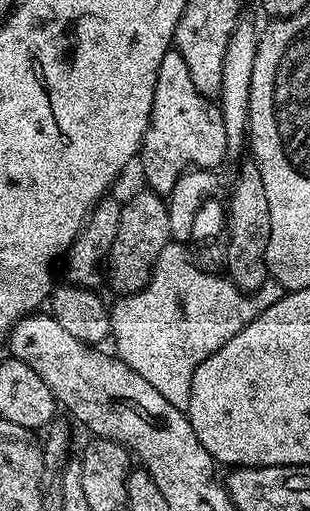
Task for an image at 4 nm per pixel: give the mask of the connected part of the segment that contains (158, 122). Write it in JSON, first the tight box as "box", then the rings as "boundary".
{"box":[139,48,228,196],"boundary":[[[170,48],[159,64],[153,111],[139,151],[139,163],[145,173],[144,185],[154,194],[168,196],[186,170],[200,168],[212,171],[228,154],[227,128],[223,124],[220,105],[204,98],[199,88],[191,84],[183,56],[179,56],[176,48]]]}

